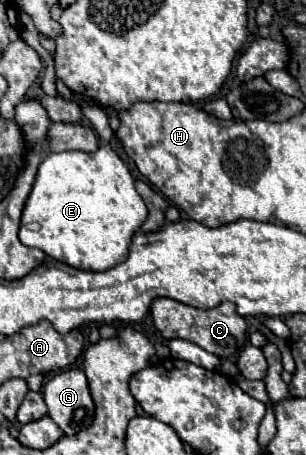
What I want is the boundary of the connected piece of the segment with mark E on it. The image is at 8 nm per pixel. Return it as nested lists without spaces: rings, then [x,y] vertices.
[[[85,105],[82,107],[82,113],[92,124],[93,129],[97,131],[100,138],[99,150],[89,154],[89,152],[53,152],[53,154],[47,154],[43,158],[43,162],[39,164],[39,170],[37,170],[37,176],[35,176],[35,182],[33,182],[33,188],[27,196],[27,202],[25,202],[25,208],[23,208],[23,216],[21,216],[21,226],[19,226],[19,240],[29,246],[29,248],[39,248],[43,250],[47,256],[71,266],[71,268],[77,268],[77,270],[109,270],[111,266],[117,266],[119,262],[123,262],[127,258],[127,250],[129,250],[129,244],[131,244],[131,236],[141,228],[141,224],[147,220],[147,206],[143,202],[143,198],[137,194],[135,190],[135,182],[133,182],[133,176],[129,172],[129,168],[123,164],[123,160],[111,150],[110,140],[112,139],[114,132],[110,128],[108,123],[108,115],[97,106]]]

